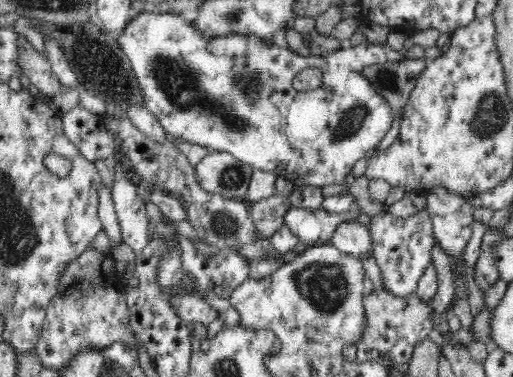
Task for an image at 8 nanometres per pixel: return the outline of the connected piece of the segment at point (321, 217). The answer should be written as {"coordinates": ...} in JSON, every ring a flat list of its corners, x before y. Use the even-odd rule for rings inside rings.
{"coordinates":[[292,207,286,211,283,224,308,246,323,245,329,242,341,224,358,222,362,212,357,207,341,214,331,214,323,209,307,211]]}

